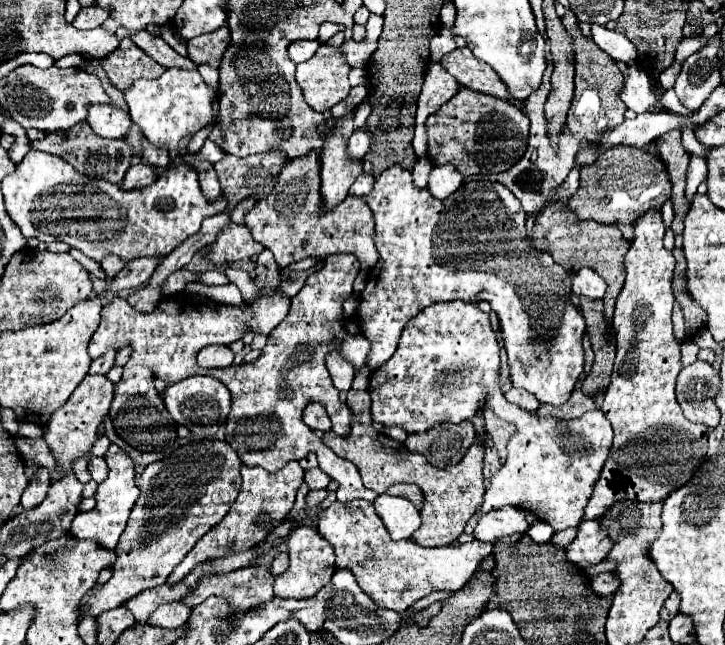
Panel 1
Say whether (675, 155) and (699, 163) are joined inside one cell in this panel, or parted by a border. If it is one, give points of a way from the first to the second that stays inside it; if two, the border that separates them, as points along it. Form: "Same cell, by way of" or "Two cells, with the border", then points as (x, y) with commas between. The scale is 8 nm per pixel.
Two cells, with the border (690, 157), (690, 164), (686, 173), (685, 194), (687, 200), (691, 201)

